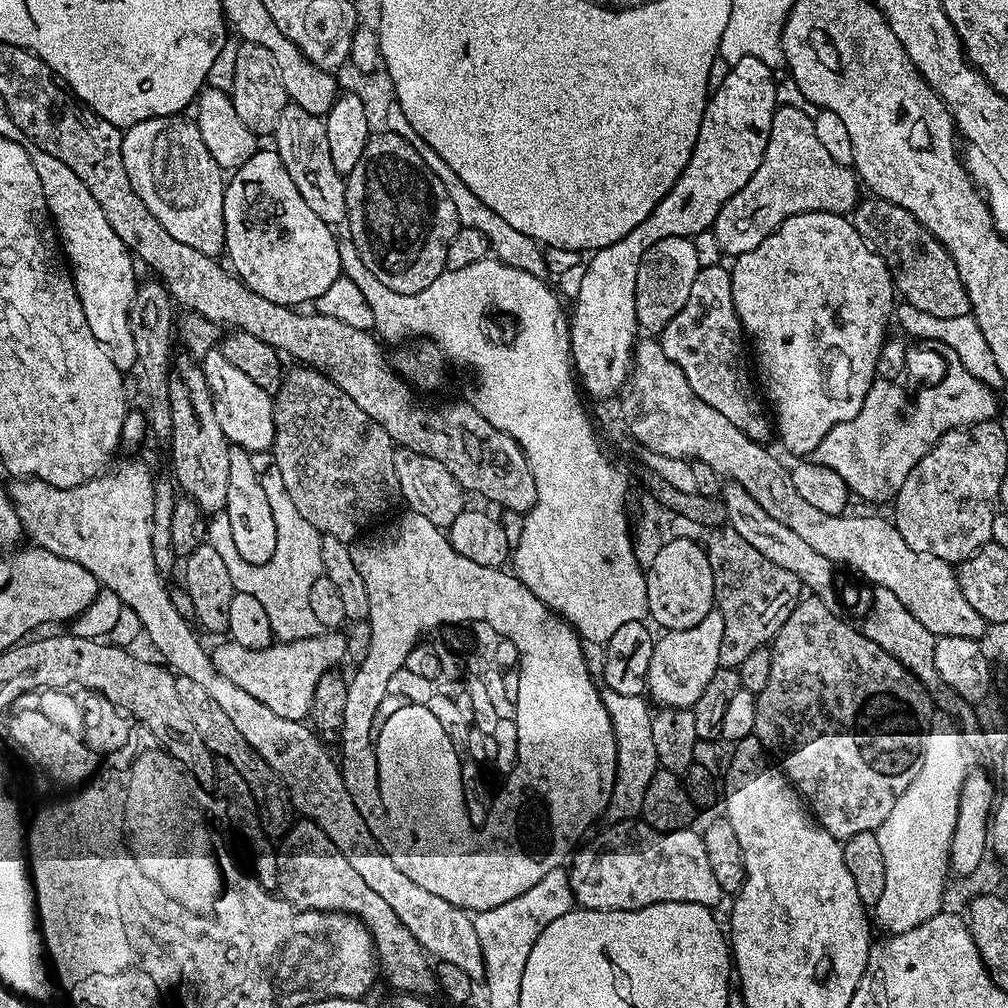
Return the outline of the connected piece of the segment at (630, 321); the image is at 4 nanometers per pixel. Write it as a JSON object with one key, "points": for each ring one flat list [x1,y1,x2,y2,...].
{"points":[[747,56,731,65,722,86,709,95,698,142,694,142,690,162,686,162,686,170,682,170,678,182,674,182,666,198,654,206,646,222,634,226,626,238,618,238,618,242,598,248,587,257,578,294,571,305,572,312,570,308,572,366,579,387,585,393,588,391,604,400,607,396,615,397,627,385,638,339,634,294,638,266,646,250,650,250,654,242,662,242,662,238,693,238,711,229,722,206,754,178,754,170,758,170,766,154,772,115,778,107,777,81,772,80,772,76,773,69,768,68,766,62,758,62,758,58]]}

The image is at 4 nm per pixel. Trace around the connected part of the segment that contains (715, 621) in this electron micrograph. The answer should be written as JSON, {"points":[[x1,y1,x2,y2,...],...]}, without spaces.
{"points":[[713,611,698,622,698,626,690,626,690,630,665,631,664,637,657,639,652,646,650,666,646,677,646,692,657,705,666,708,691,709,698,698,702,698,702,690,710,683,710,678,721,667,718,650,721,649,722,614]]}

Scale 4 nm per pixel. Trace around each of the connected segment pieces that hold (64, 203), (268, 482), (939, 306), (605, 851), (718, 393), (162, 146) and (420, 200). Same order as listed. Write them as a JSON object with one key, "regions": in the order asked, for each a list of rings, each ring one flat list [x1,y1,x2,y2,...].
{"regions":[[[24,140,23,145,26,154,30,154,30,162,34,162,38,182,42,182,42,194,46,198,48,213,52,215,61,249,70,265,86,322,94,338,98,338,98,342,110,354,110,362,114,362,120,372,131,373,130,370,136,368,134,338,130,334,128,321,128,311,138,287,134,257,122,238,114,234,110,222,106,222,102,206,94,202,94,194,86,190,82,178,78,178,78,174,74,174,66,162,54,154,46,154,46,150,42,150,32,140]],[[271,451,250,452,250,462,254,470,261,473,262,490,266,490,266,498,270,502,270,514,274,514,276,527,276,545,274,554,264,564,247,564,240,557,240,549,232,541,232,531,228,525,227,511,211,513,206,524,206,540,218,550,219,557,226,562,230,570,230,579,235,591,242,594,252,594,252,590,262,590,264,584,264,600,262,607,270,618,273,637,280,642,294,642,302,638,317,636,322,627,310,610,311,584,319,576,324,575,322,566,321,535,298,514,290,494,286,494,286,485,282,482,282,474,274,466]],[[864,198,852,209,850,219,866,246,886,262,892,275,892,287,904,295,901,296,903,303,918,306,918,310,934,314,934,318,962,318,971,313,970,298,962,286,954,258,950,258,942,242,938,242,910,210,902,210,902,206,879,198]],[[639,818,617,820,607,826,601,836,589,839,571,857,568,881,573,901,579,907,642,910,642,906,654,906,658,902,694,902,710,909,717,907,722,893,710,870,704,837,699,831,692,832,687,827,663,832]],[[723,263,700,269,694,278,694,286,690,286,686,306,682,306,682,310,670,318,668,325,658,333,658,339,666,358,670,358,670,362,674,362,682,374,686,374,690,390,694,390,694,394,698,394,706,406,714,406,718,414,724,415,733,426,742,430,742,434,759,444,767,445,771,436,773,439,774,424,750,371,744,327,740,325,734,310,732,274]],[[179,115,175,116,153,116,150,120,138,122,134,127,124,132,124,141,122,142,122,162,126,166,126,174,130,178,130,186,138,194,138,198,142,198,142,202,146,202,146,206,150,210,150,214,154,214,154,218,158,218,158,222,171,236,178,238,178,242,186,242,186,246,194,246,194,250,198,250,202,254,216,258,224,252,224,185,226,183,226,172,218,166,218,162,214,162,214,158,210,158,210,152,206,150,206,144,202,142,202,134,198,134,198,126,191,119,180,120]],[[387,130,373,131,366,142,366,150,362,150,362,158,354,165,354,170,344,181,346,190,347,235,351,236,354,246,358,246,358,254,362,254,362,262,390,290,402,294,414,294,426,290,434,278,446,271,446,250,454,238,456,231,462,227,460,212,456,209,456,200,430,174,430,166,418,158,414,146,406,142,396,132]]]}

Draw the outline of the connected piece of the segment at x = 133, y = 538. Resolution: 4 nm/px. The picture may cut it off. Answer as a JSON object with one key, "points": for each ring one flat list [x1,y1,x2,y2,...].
{"points":[[124,460,113,472,101,471,91,480,82,482,73,488,59,488,50,486,41,480,31,478,16,478,7,485,8,497,12,499,14,510,20,519,20,525,24,527,24,536,27,537,35,547,45,548,50,554,58,558,66,558,94,574,94,578,107,591,118,594,121,605,134,610,141,619,141,626,146,633,146,638,160,651,159,659,173,673,188,676,198,686,203,686,206,694,222,706,222,710,234,722,238,734,250,742,250,746,260,757,268,763,276,774,276,779,286,789,287,799,291,807,296,808,301,817,312,820,326,832,326,837,338,846,343,857,354,866,365,883,381,895,388,903,390,910,397,914,402,924,410,930,416,941,424,947,427,955,438,962,451,962,461,967,474,982,483,981,485,974,485,958,482,955,482,946,479,945,478,934,475,933,472,916,463,908,456,907,451,900,439,898,438,894,431,894,418,883,412,882,402,870,393,862,392,857,380,847,380,841,375,840,372,832,366,826,358,806,348,796,348,784,344,780,344,774,339,763,332,761,332,756,323,740,307,723,290,718,278,718,274,710,262,706,258,698,246,694,246,690,234,686,230,678,222,678,218,670,212,664,209,649,200,645,198,637,192,633,193,625,182,620,181,615,174,608,168,597,168,588,163,584,162,573,154,566,154,550,150,550,150,530,152,529,152,518,154,514,154,472,151,472,140,460]]}

